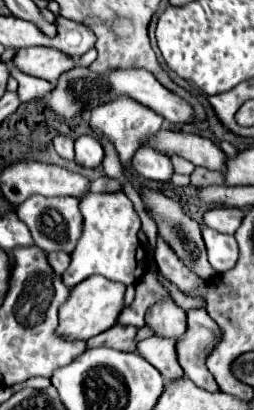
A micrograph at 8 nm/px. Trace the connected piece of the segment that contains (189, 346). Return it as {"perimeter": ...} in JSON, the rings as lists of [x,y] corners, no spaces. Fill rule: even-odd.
{"perimeter":[[[189,310],[187,334],[181,342],[177,342],[177,356],[185,376],[209,392],[217,392],[219,386],[207,370],[205,358],[213,352],[221,338],[223,334],[217,322],[205,310]]]}

